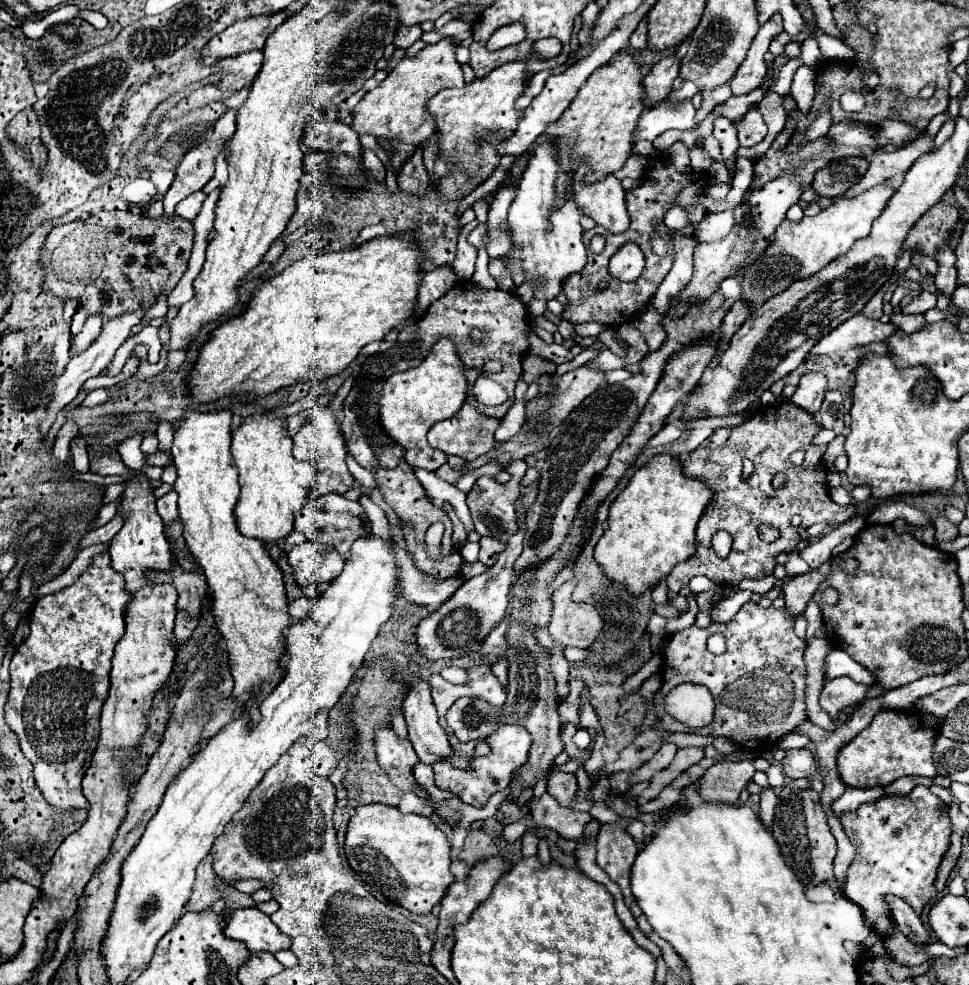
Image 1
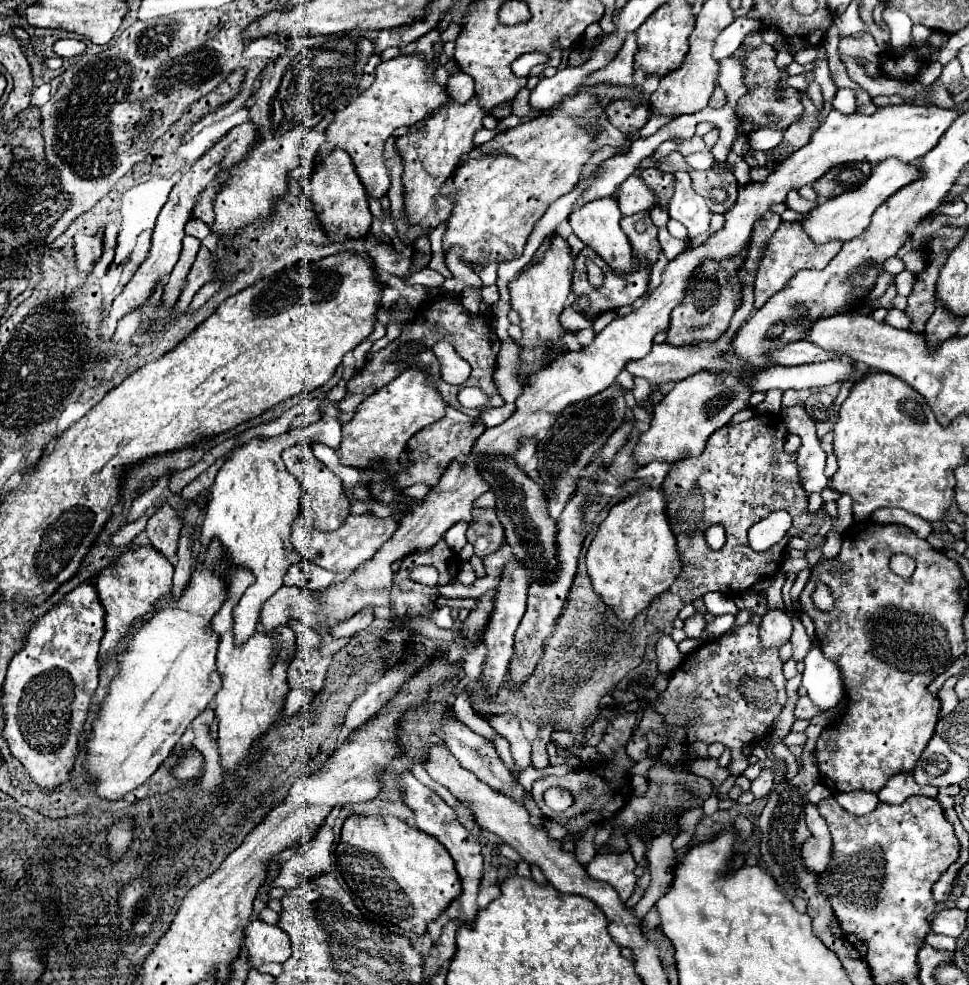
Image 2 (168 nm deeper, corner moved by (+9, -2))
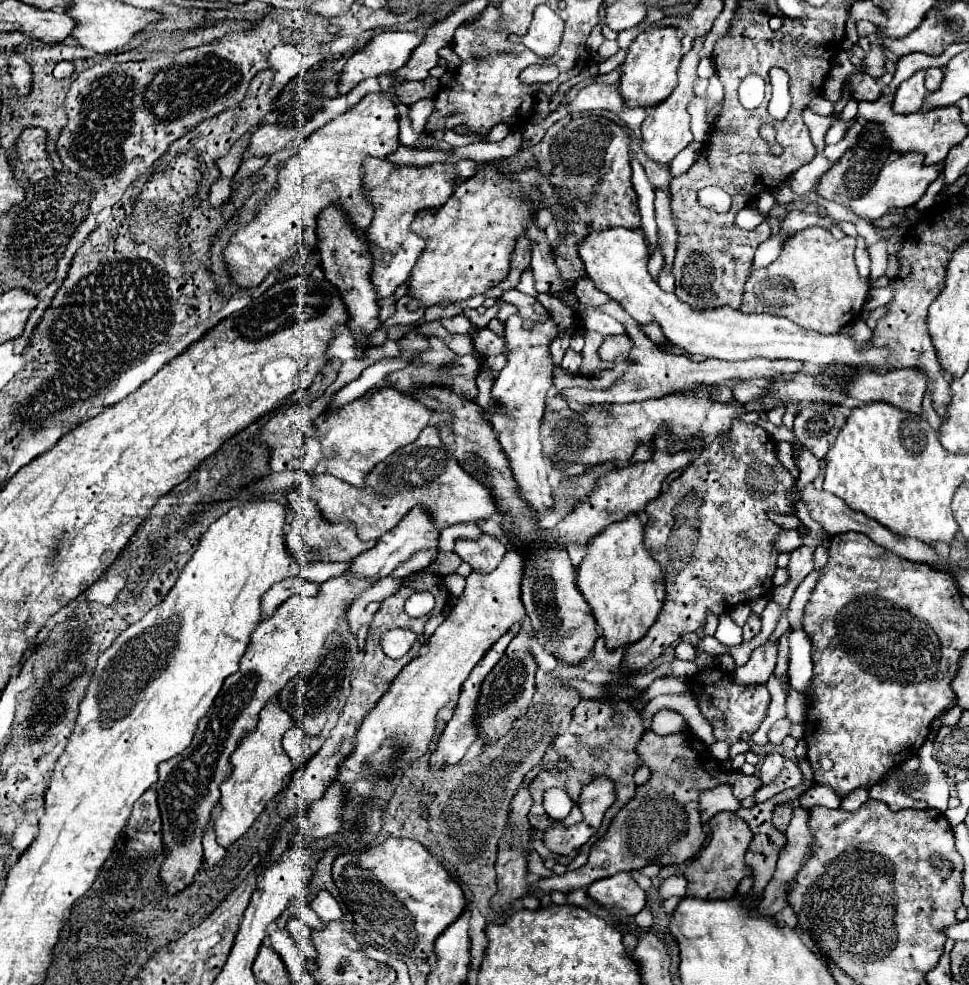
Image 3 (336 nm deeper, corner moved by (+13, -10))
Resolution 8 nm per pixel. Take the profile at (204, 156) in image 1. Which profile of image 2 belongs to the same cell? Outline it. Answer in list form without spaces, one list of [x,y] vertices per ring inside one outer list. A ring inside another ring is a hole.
[[[244,122],[236,128],[232,128],[208,154],[204,154],[184,176],[182,180],[172,188],[168,202],[164,204],[158,220],[156,220],[156,228],[152,234],[152,250],[150,250],[150,258],[136,270],[136,274],[132,276],[132,280],[126,284],[124,292],[112,302],[112,308],[108,312],[108,316],[104,318],[104,322],[100,324],[100,336],[102,340],[110,340],[114,330],[116,330],[116,322],[130,314],[134,308],[138,308],[150,294],[150,290],[158,284],[166,284],[172,268],[176,266],[180,252],[182,252],[182,238],[186,236],[184,226],[186,222],[192,218],[192,210],[194,204],[198,200],[198,196],[206,190],[206,186],[210,182],[214,182],[218,178],[218,172],[222,172],[222,168],[230,168],[230,164],[238,164],[238,160],[246,158],[246,152],[250,152],[250,144],[254,144],[254,124]]]

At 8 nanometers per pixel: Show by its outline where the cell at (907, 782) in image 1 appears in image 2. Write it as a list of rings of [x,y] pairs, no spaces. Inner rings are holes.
[[[900,772],[900,774],[894,774],[876,796],[882,802],[888,802],[888,804],[902,804],[906,798],[910,798],[914,794],[936,798],[938,788],[934,788],[934,786],[920,786],[920,784],[914,782],[912,774]]]

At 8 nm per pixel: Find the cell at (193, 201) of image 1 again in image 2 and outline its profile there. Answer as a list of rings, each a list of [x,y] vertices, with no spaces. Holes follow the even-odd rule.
[[[212,182],[212,186],[208,186],[208,188],[202,192],[202,196],[198,198],[198,204],[196,204],[196,208],[194,208],[194,218],[206,222],[208,226],[214,224],[214,206],[212,206],[212,204],[214,204],[214,196],[218,194],[218,188],[222,188],[222,184]]]

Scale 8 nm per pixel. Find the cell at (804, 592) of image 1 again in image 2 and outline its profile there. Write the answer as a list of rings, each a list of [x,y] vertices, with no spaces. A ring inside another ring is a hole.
[[[768,610],[760,622],[762,648],[780,648],[790,640],[792,622],[784,610]]]

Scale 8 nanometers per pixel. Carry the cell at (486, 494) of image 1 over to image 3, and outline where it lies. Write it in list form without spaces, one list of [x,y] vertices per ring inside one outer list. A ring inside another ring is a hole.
[[[482,534],[478,540],[458,540],[456,554],[478,572],[492,572],[506,554],[506,546],[494,536]]]

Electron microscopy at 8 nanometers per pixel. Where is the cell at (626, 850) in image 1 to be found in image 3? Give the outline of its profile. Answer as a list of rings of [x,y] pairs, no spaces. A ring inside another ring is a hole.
[[[618,872],[610,878],[596,880],[586,888],[586,892],[608,912],[616,916],[620,914],[622,920],[638,914],[646,904],[644,890],[634,882],[628,872]]]

